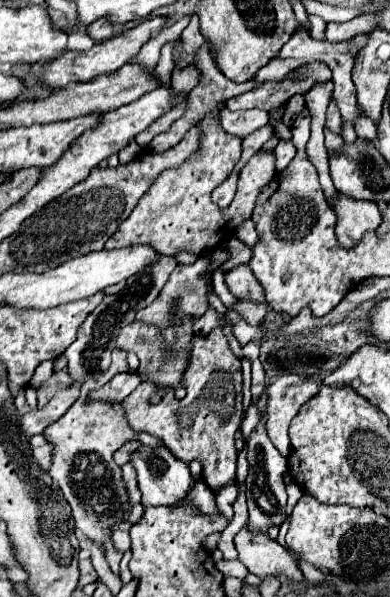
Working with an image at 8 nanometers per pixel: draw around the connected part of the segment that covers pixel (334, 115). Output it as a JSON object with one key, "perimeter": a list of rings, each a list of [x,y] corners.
{"perimeter":[[[332,98],[330,104],[328,104],[328,112],[326,112],[326,128],[334,134],[342,134],[342,116],[340,116],[340,110],[338,110],[338,104],[336,100]]]}

